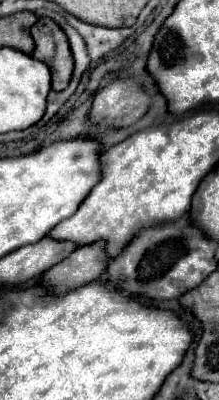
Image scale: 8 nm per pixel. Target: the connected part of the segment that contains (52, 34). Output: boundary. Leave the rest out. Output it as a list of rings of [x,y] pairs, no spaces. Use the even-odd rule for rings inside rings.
[[[42,17],[36,21],[32,29],[32,37],[36,45],[32,57],[48,65],[52,73],[52,91],[66,89],[74,69],[74,61],[64,31],[52,19]]]

